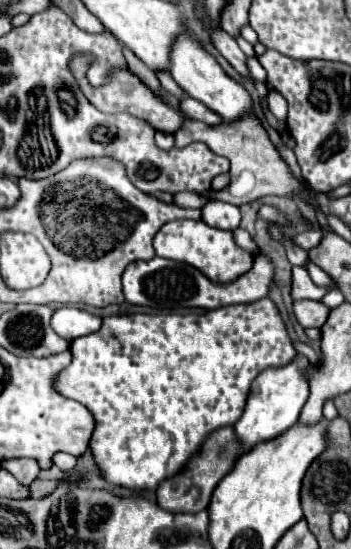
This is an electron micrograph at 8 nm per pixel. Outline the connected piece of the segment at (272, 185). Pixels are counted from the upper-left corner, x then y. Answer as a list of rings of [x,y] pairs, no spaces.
[[[245,118],[233,124],[221,124],[221,126],[205,126],[203,122],[185,122],[181,130],[175,132],[175,148],[185,148],[191,142],[207,142],[207,146],[225,158],[231,160],[231,184],[219,192],[207,192],[207,194],[197,194],[197,192],[181,192],[173,196],[173,202],[181,208],[203,208],[207,198],[217,198],[235,206],[259,200],[263,196],[291,196],[293,192],[301,194],[307,202],[307,194],[303,194],[303,186],[295,180],[275,146],[271,144],[267,132],[261,128],[257,118]]]

